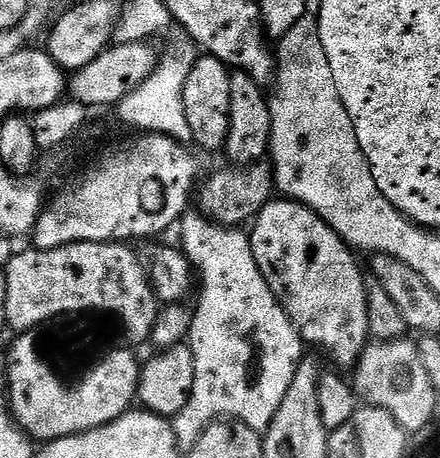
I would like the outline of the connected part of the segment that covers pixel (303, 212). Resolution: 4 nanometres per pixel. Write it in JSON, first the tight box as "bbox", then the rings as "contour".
{"bbox":[249,197,369,368],"contour":[[[286,197],[272,198],[270,203],[259,210],[250,228],[249,238],[257,269],[261,269],[261,277],[265,277],[269,289],[285,309],[289,321],[299,331],[304,344],[311,346],[312,343],[313,346],[320,347],[339,367],[354,368],[369,336],[365,275],[359,272],[359,267],[355,264],[356,256],[352,248],[313,209]]]}

